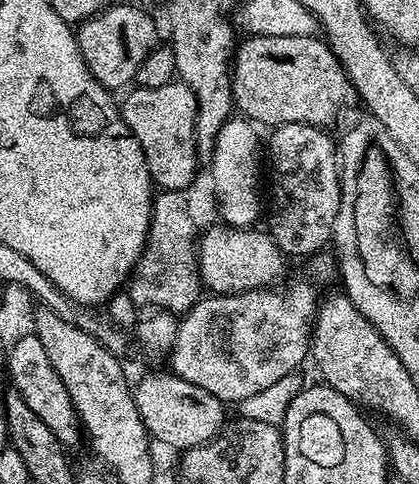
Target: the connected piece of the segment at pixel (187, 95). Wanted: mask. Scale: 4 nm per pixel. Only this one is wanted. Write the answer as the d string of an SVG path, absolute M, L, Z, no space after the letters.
M181 81L161 85L161 89L136 86L134 90L126 92L127 100L122 100L121 110L131 136L141 145L152 184L164 191L186 192L195 179L195 170L201 167L195 152L197 101L193 93Z

